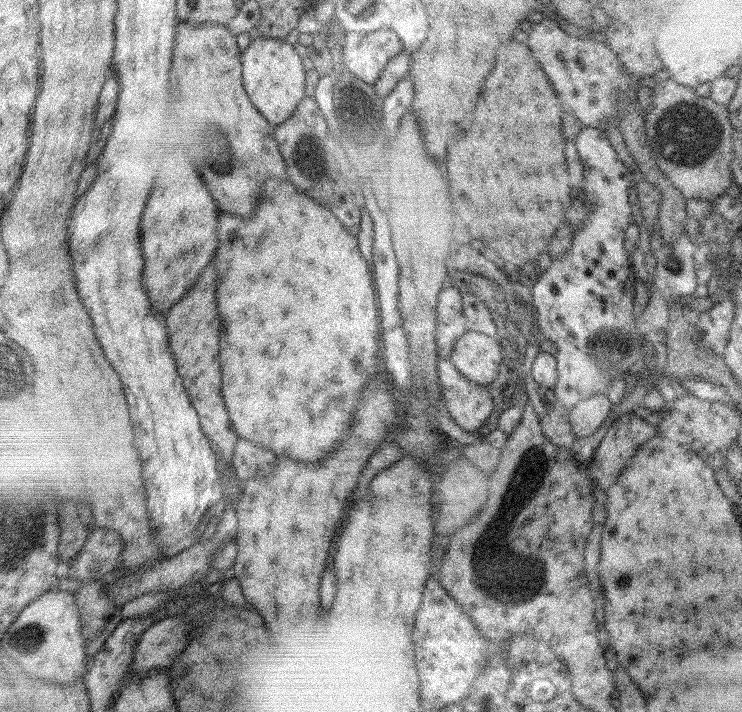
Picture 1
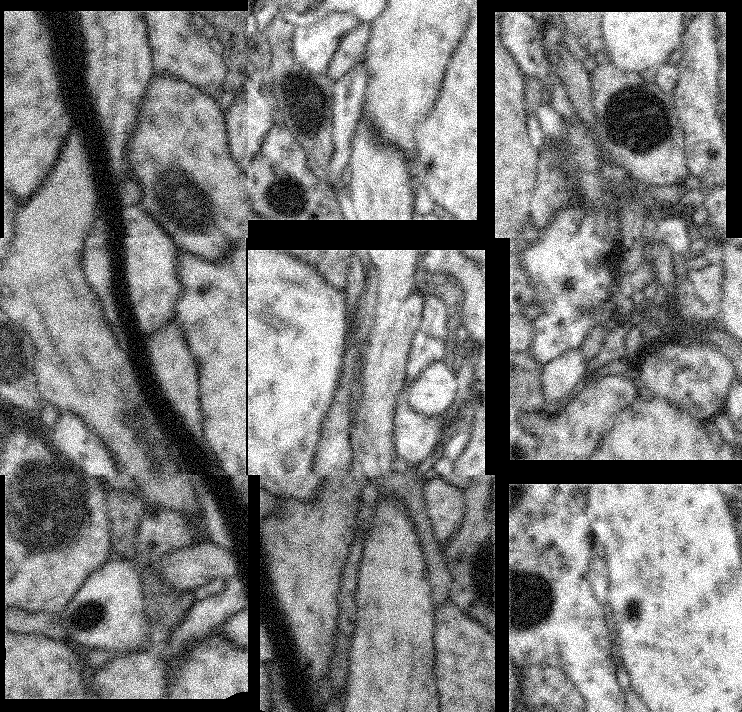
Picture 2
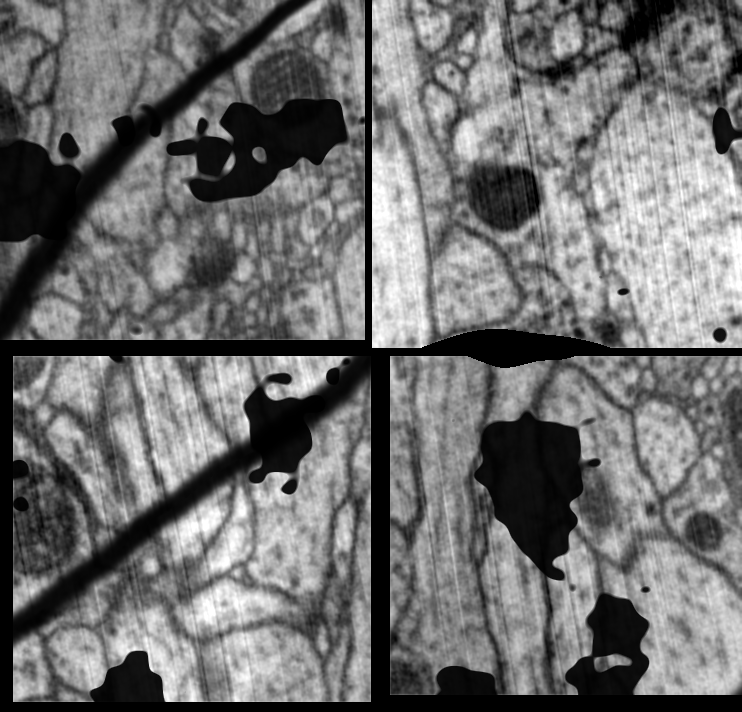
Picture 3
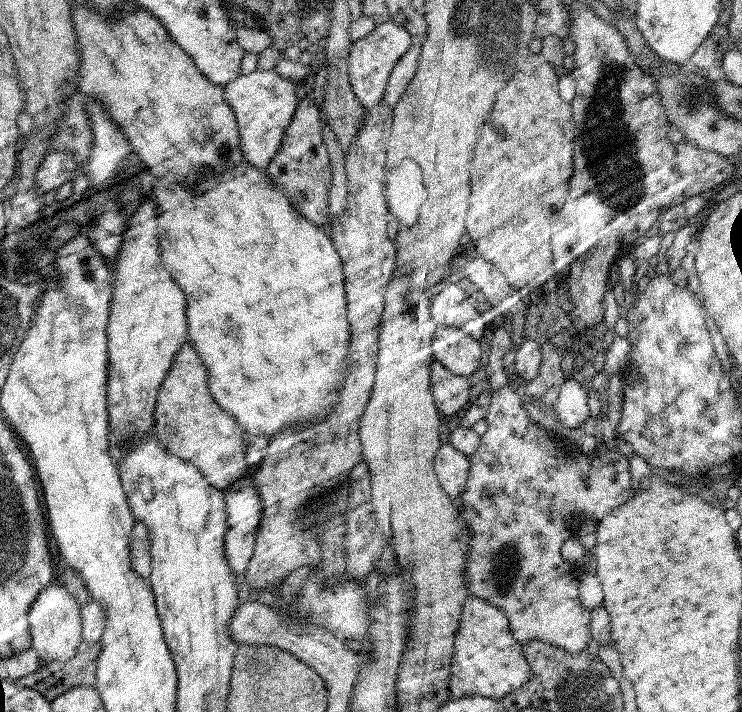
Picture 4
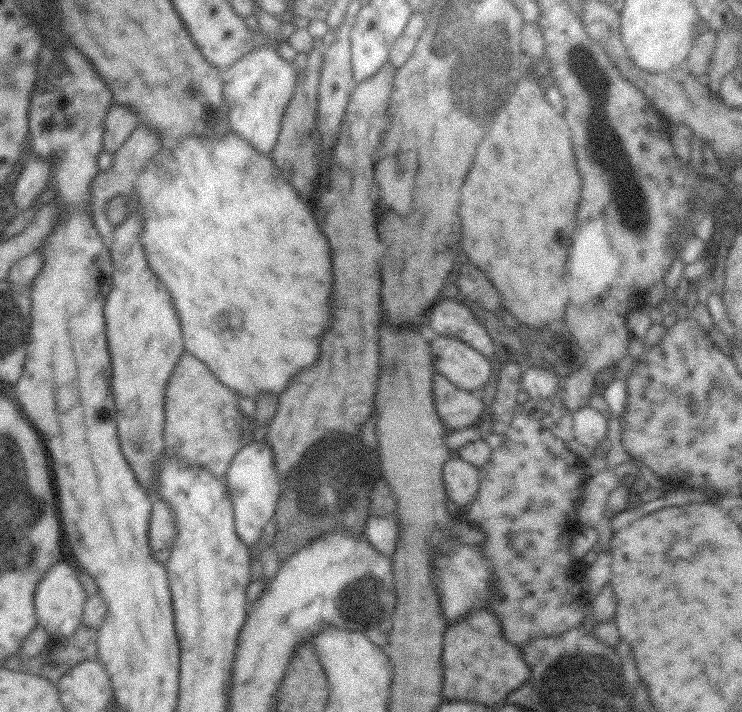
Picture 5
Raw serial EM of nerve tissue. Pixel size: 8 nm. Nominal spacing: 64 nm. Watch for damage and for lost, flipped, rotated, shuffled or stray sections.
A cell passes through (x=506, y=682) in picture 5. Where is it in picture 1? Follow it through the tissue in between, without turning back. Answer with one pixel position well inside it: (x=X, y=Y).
(x=448, y=651)

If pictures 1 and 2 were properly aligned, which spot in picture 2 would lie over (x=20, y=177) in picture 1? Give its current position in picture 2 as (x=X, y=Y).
(x=46, y=184)

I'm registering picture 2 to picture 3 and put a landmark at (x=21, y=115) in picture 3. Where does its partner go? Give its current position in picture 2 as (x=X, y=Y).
(x=325, y=88)

